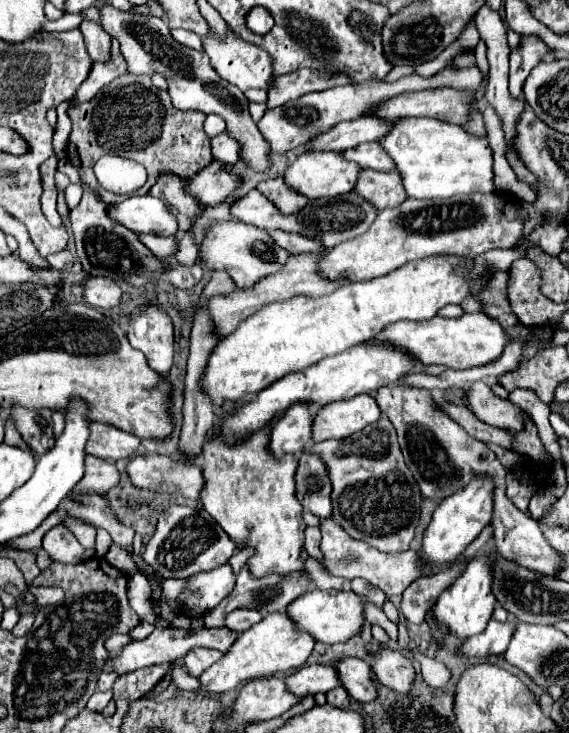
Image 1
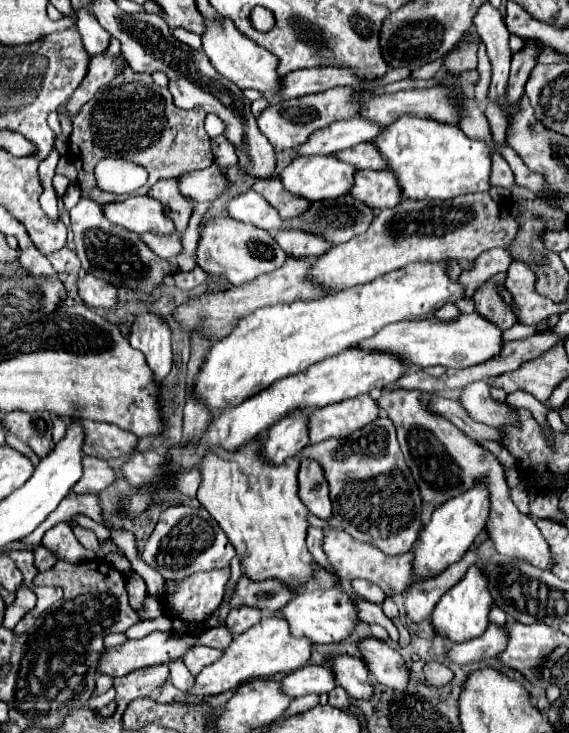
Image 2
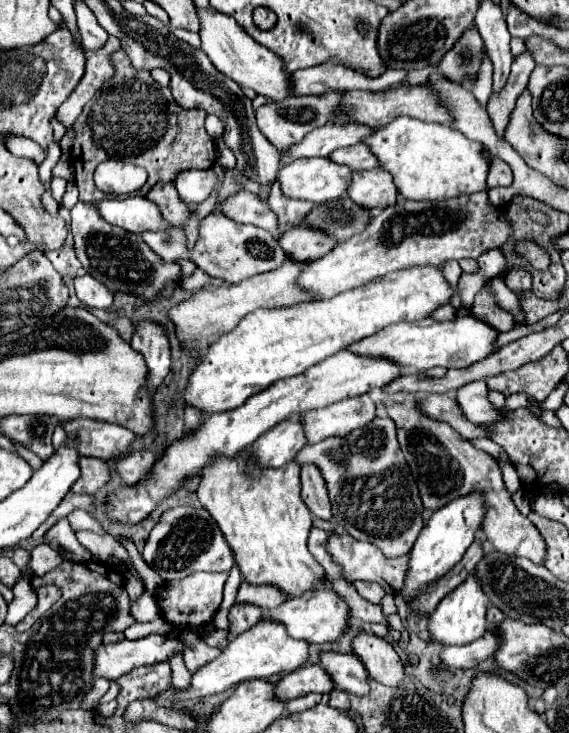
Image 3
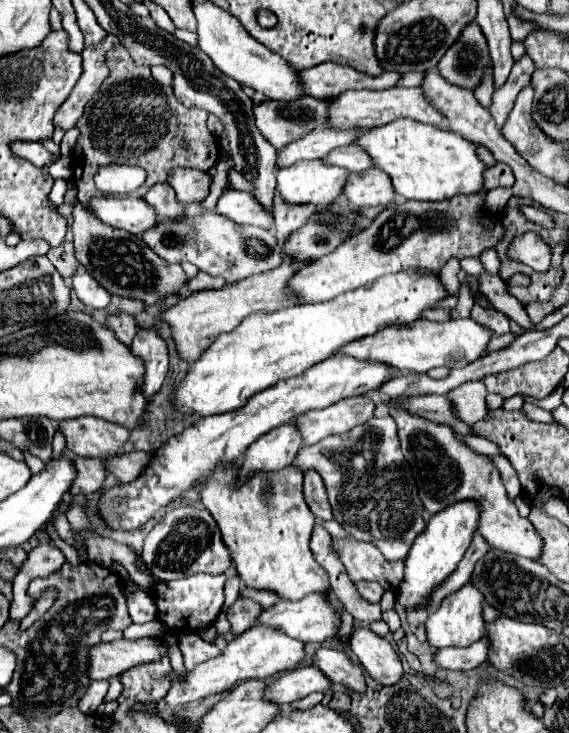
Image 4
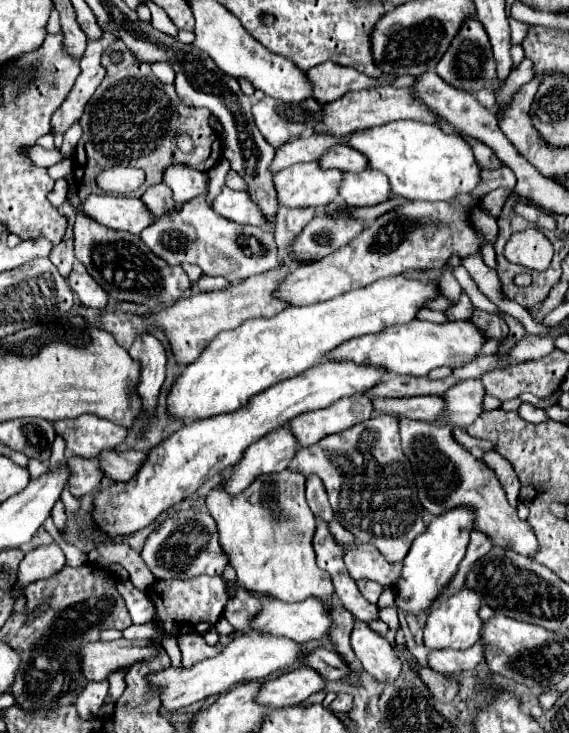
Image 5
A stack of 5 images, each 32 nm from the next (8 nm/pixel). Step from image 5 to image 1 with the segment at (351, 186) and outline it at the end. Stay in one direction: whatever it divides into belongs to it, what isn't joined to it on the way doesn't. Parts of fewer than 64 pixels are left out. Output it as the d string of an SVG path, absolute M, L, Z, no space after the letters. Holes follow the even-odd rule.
M364 170L358 176L354 192L378 210L394 208L408 198L404 196L404 186L400 186L400 176L396 176L396 172Z

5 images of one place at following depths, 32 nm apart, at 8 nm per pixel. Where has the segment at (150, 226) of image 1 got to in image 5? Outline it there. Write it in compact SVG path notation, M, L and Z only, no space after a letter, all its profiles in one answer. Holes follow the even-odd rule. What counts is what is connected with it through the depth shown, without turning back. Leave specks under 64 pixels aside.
M92 194L76 208L84 216L104 224L112 230L124 230L130 234L140 234L154 216L144 208L138 198L124 198L112 194Z

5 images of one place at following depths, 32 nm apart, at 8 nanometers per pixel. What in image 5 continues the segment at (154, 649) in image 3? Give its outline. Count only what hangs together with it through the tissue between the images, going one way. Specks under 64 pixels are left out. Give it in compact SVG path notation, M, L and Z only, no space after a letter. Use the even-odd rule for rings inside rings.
M112 640L112 642L88 642L82 644L80 668L86 680L106 680L110 672L130 668L134 662L154 656L156 650L146 640Z

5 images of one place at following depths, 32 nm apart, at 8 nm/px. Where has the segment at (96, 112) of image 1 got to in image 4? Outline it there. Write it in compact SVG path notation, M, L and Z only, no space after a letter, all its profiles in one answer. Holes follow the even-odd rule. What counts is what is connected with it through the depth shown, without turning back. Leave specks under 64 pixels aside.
M118 44L114 46L108 54L106 54L106 62L108 66L118 66L118 68L110 68L110 76L104 80L102 88L96 90L96 94L90 98L88 106L84 108L84 116L78 120L78 128L80 128L80 138L76 142L76 156L80 156L80 170L74 170L74 184L78 188L78 202L84 204L84 200L90 200L92 196L102 196L102 192L94 186L94 174L98 172L100 166L106 164L132 164L132 166L140 166L146 170L146 186L142 186L142 194L158 184L164 182L168 172L172 168L196 168L196 170L210 170L218 160L220 160L220 146L218 146L218 138L208 130L206 126L206 118L208 112L202 108L186 108L184 104L180 104L180 100L174 96L172 86L162 86L158 84L148 66L136 66L128 54L128 50ZM188 140L190 148L182 148L180 142Z

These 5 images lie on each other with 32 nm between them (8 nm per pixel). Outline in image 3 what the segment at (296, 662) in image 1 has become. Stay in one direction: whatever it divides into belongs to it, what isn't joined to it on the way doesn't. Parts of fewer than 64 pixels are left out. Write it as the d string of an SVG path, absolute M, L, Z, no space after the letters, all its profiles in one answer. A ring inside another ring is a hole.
M260 620L256 626L246 630L244 634L236 636L234 640L228 642L228 646L222 650L222 654L200 666L190 680L190 686L184 690L174 690L170 696L172 702L180 700L200 700L210 694L220 694L226 692L228 688L236 688L236 684L252 678L268 678L272 674L280 672L292 672L300 668L308 658L308 642L304 640L294 640L290 638L280 624L268 624L268 620Z

